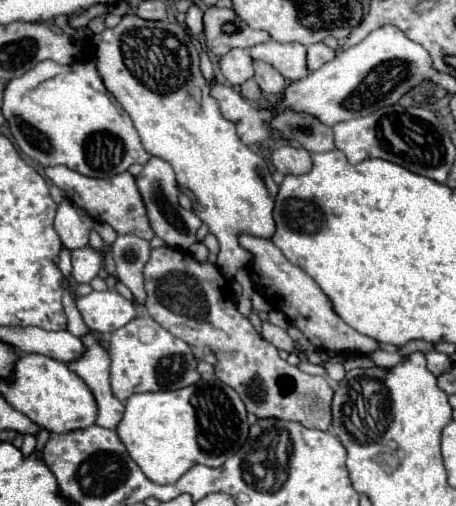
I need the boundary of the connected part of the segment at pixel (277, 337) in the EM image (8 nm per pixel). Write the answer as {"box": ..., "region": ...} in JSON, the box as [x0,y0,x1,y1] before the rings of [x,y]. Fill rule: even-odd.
{"box":[262,322,306,360],"region":[[[262,322],[262,336],[268,340],[268,342],[272,342],[278,350],[286,350],[286,352],[296,352],[302,360],[306,360],[306,356],[302,354],[302,352],[298,352],[298,350],[294,350],[294,340],[286,334],[286,330],[282,330],[282,328],[278,328],[278,326],[274,326],[274,324],[270,324],[270,322]]]}

